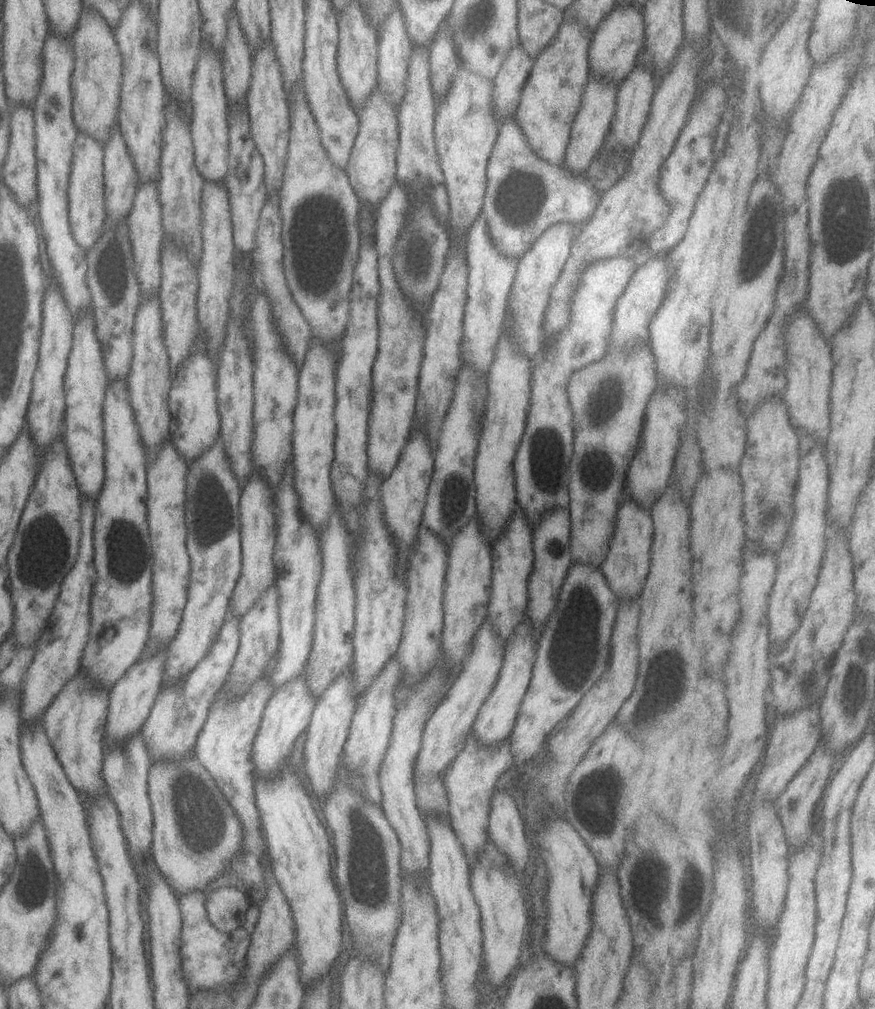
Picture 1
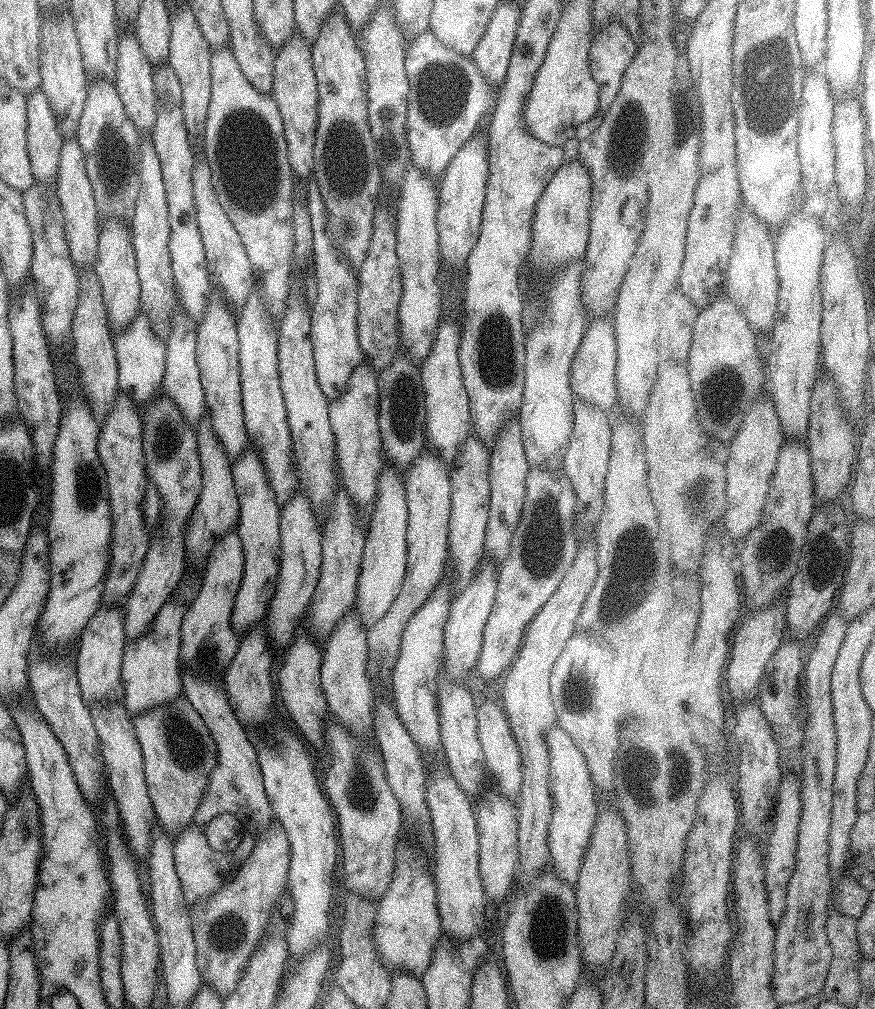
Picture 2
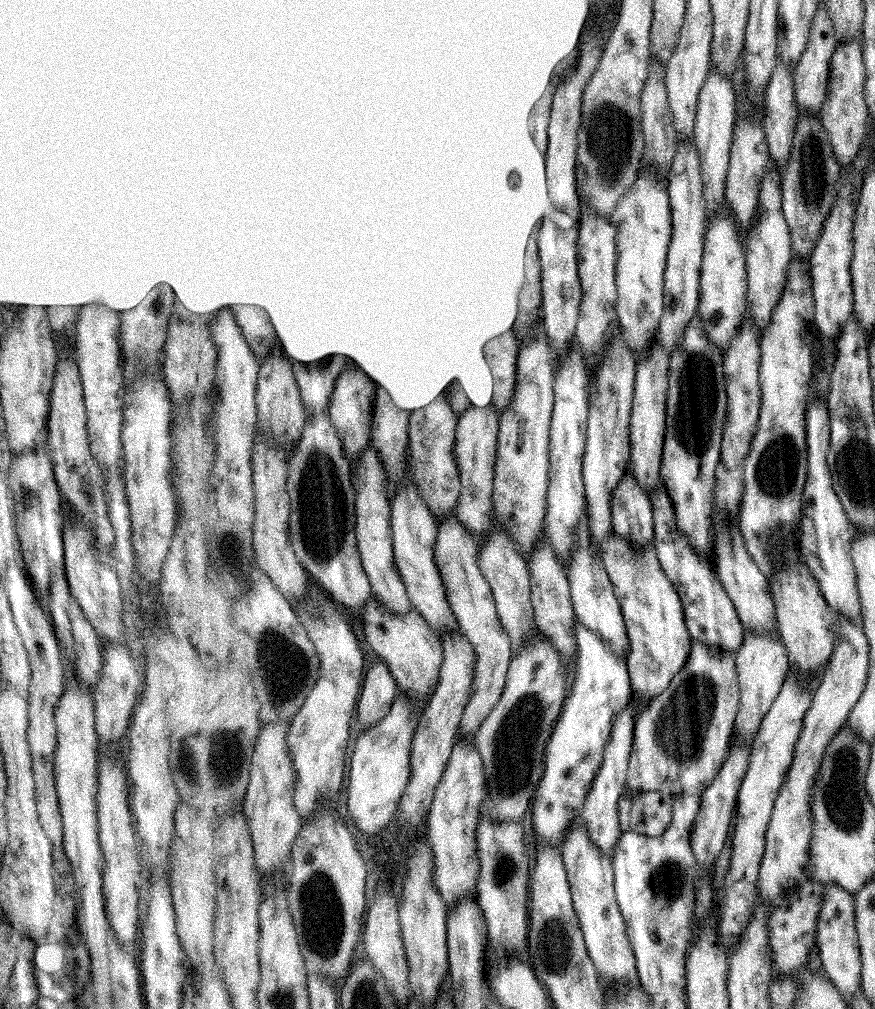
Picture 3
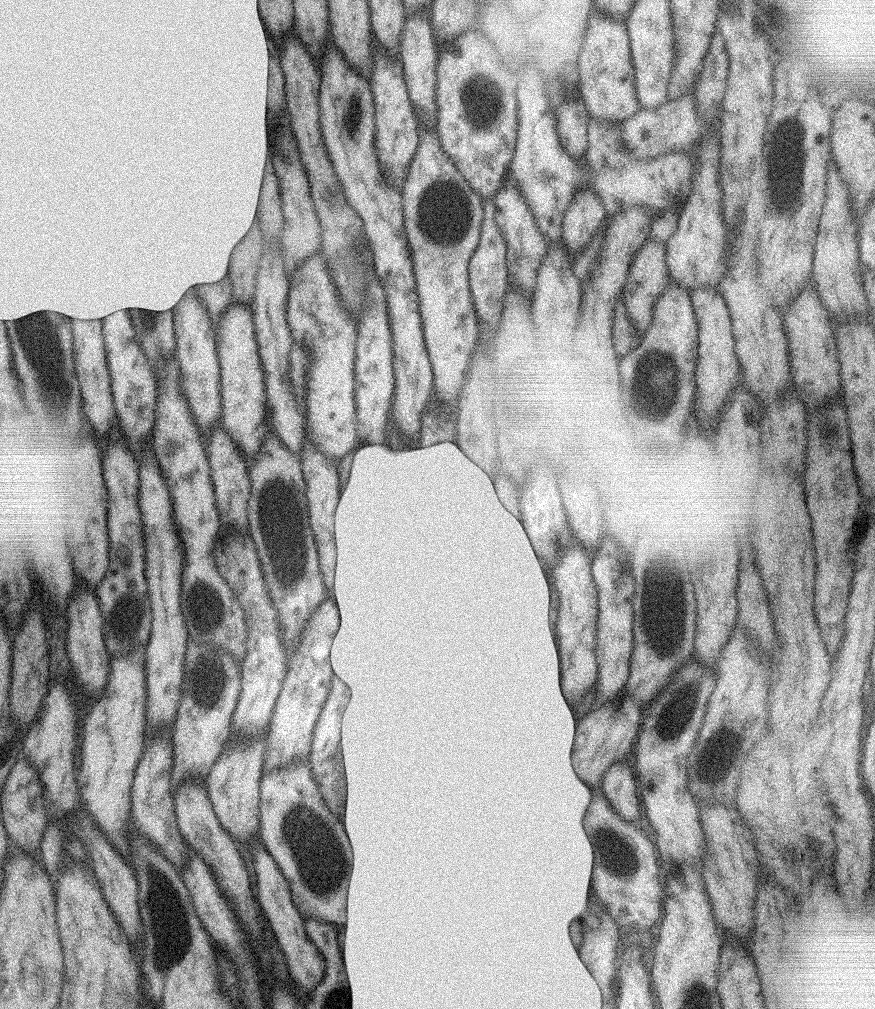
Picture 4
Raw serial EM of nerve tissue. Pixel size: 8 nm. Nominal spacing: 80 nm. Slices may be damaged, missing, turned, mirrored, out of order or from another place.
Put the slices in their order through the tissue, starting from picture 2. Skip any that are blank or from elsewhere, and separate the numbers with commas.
2, 1, 3, 4

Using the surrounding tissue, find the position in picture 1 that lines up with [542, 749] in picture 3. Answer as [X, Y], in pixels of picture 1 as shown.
[337, 850]

